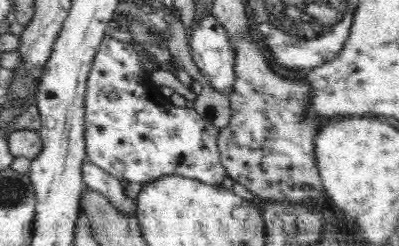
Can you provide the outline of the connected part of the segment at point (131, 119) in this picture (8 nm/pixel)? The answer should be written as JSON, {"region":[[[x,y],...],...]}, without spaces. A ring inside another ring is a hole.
{"region":[[[108,34],[103,37],[95,54],[94,64],[87,77],[85,102],[86,158],[118,179],[141,184],[158,180],[159,177],[179,176],[221,186],[229,177],[221,163],[216,139],[218,128],[201,118],[195,109],[173,106],[170,98],[162,95],[150,80],[150,74],[143,67],[138,47],[114,39]]]}

